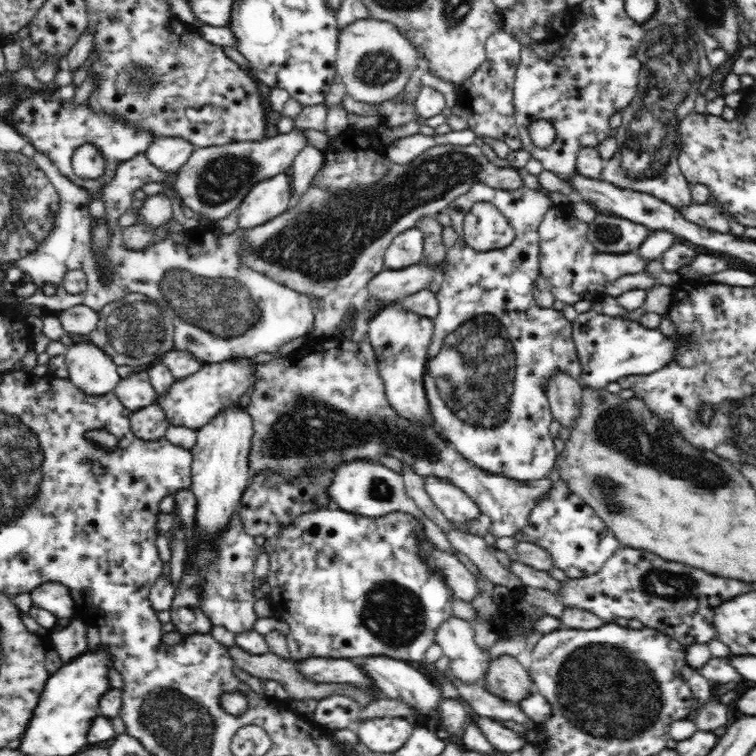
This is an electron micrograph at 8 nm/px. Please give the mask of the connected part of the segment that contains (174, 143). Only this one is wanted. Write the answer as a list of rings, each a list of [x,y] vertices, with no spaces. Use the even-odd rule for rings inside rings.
[[[160,137],[152,141],[145,155],[154,166],[164,173],[172,174],[178,172],[196,149],[196,146],[184,137]]]

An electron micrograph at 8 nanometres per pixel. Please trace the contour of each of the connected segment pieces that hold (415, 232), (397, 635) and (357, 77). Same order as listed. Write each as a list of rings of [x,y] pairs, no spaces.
[[[418,227],[409,228],[393,238],[385,250],[384,266],[388,269],[403,269],[421,262],[424,248],[424,233]]]
[[[330,508],[310,510],[306,514],[300,514],[294,522],[286,524],[276,538],[266,540],[262,547],[270,555],[270,572],[267,581],[271,588],[268,597],[273,605],[273,616],[287,622],[290,633],[286,635],[290,658],[295,661],[311,656],[328,657],[333,659],[348,659],[367,657],[369,654],[387,654],[390,658],[409,661],[410,664],[420,665],[424,660],[424,653],[429,646],[435,643],[436,629],[444,619],[453,614],[453,594],[449,586],[445,584],[444,577],[437,576],[436,572],[430,572],[430,568],[422,561],[421,553],[417,550],[417,537],[414,536],[414,517],[410,514],[395,512],[370,518],[360,514],[348,513],[348,511]]]
[[[362,18],[339,30],[335,74],[358,102],[375,105],[394,98],[405,90],[408,79],[418,72],[416,47],[390,22]]]

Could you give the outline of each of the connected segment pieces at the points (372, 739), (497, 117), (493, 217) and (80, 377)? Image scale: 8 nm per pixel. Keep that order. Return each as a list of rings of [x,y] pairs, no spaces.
[[[369,716],[360,720],[354,729],[360,743],[372,752],[391,753],[397,751],[410,738],[416,725],[412,719],[396,716]]]
[[[498,30],[488,38],[485,42],[486,60],[472,74],[471,78],[457,87],[458,104],[452,108],[452,113],[464,118],[467,127],[472,129],[476,136],[490,136],[490,138],[502,140],[502,142],[506,142],[512,153],[522,149],[513,105],[520,45],[520,42],[514,39],[514,35],[506,30]]]
[[[477,202],[465,214],[462,238],[474,250],[487,251],[504,246],[516,238],[516,233],[492,203]]]
[[[90,340],[73,343],[64,354],[67,378],[86,394],[105,395],[121,379],[112,358]]]

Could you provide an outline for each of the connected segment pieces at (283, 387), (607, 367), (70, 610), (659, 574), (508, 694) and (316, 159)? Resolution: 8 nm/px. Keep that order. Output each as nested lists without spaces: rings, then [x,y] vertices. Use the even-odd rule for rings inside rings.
[[[330,337],[311,339],[292,356],[259,364],[258,380],[247,395],[244,409],[253,421],[252,448],[248,458],[251,470],[260,470],[260,466],[272,466],[272,470],[284,470],[284,466],[288,466],[288,470],[304,470],[304,466],[316,466],[316,462],[328,462],[328,466],[337,467],[351,459],[378,461],[381,454],[393,455],[400,464],[410,465],[422,478],[442,477],[458,485],[479,506],[481,512],[492,519],[492,534],[496,539],[523,535],[530,524],[532,508],[536,506],[538,497],[548,494],[553,484],[548,478],[520,482],[500,474],[486,473],[456,451],[437,430],[424,429],[400,417],[387,401],[376,358],[367,340],[340,342]]]
[[[592,309],[578,314],[571,324],[577,361],[581,366],[580,382],[585,387],[604,389],[606,384],[622,377],[647,376],[669,363],[677,351],[677,336],[664,336],[659,329],[652,330],[630,320],[598,314]]]
[[[45,582],[30,592],[34,606],[48,610],[63,623],[75,615],[75,602],[71,590],[61,582]]]
[[[621,546],[598,572],[562,582],[558,599],[564,607],[590,611],[604,623],[615,622],[617,618],[635,618],[644,627],[657,627],[685,645],[707,644],[716,639],[714,610],[740,592],[750,592],[752,586],[754,584],[748,582],[712,576],[704,570],[670,562],[644,550]]]
[[[508,654],[492,660],[483,680],[483,686],[490,694],[514,703],[523,699],[525,691],[532,690],[534,685],[524,667]]]
[[[310,143],[295,156],[292,162],[292,189],[295,197],[302,196],[312,182],[312,174],[320,170],[320,149]]]

